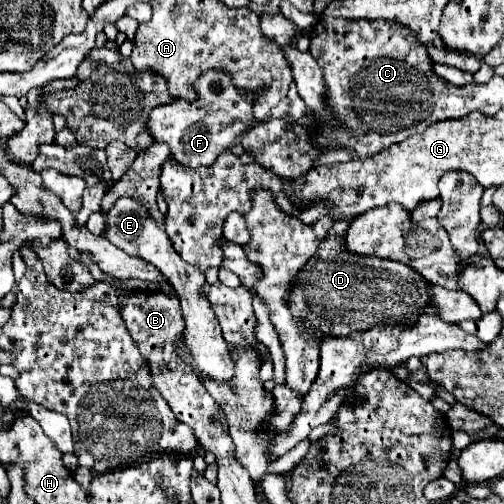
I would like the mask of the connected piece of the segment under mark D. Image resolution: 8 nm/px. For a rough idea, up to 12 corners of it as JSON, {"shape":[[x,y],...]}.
{"shape":[[332,234],[296,274],[294,320],[344,338],[412,326],[430,300],[416,270],[352,254]]}

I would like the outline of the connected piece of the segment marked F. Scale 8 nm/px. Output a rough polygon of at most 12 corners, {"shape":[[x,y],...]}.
{"shape":[[206,70],[194,102],[148,128],[188,168],[212,166],[256,122],[256,92]]}

